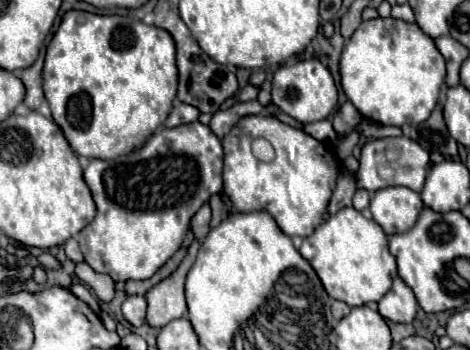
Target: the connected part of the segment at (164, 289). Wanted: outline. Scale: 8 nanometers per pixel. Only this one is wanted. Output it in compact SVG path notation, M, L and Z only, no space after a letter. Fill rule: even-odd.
M194 239L188 247L186 257L178 265L178 269L170 277L160 281L156 287L152 287L152 291L148 291L148 295L146 295L146 303L148 303L146 321L148 321L148 325L164 327L172 319L184 317L184 311L186 311L184 279L186 279L190 267L194 265L198 247L200 247L200 243Z

